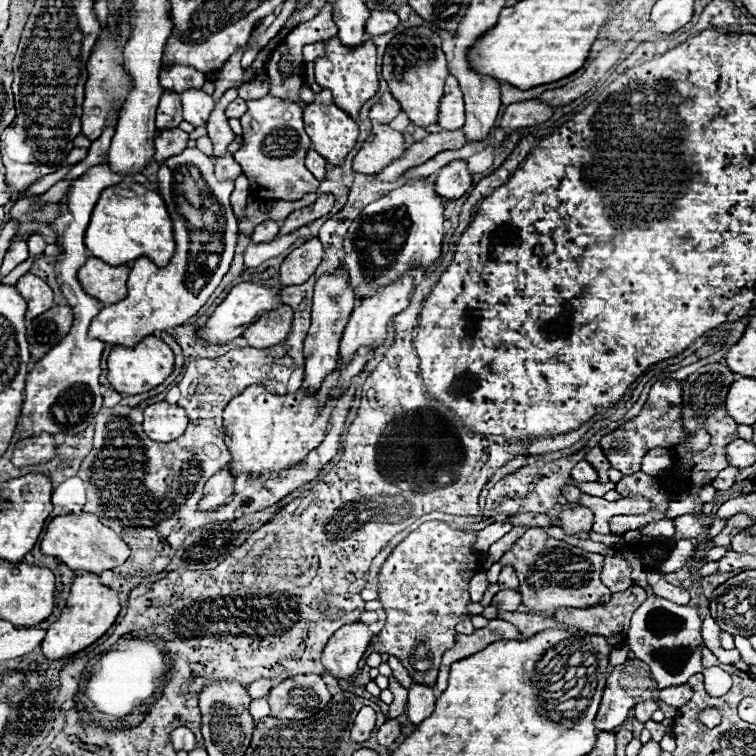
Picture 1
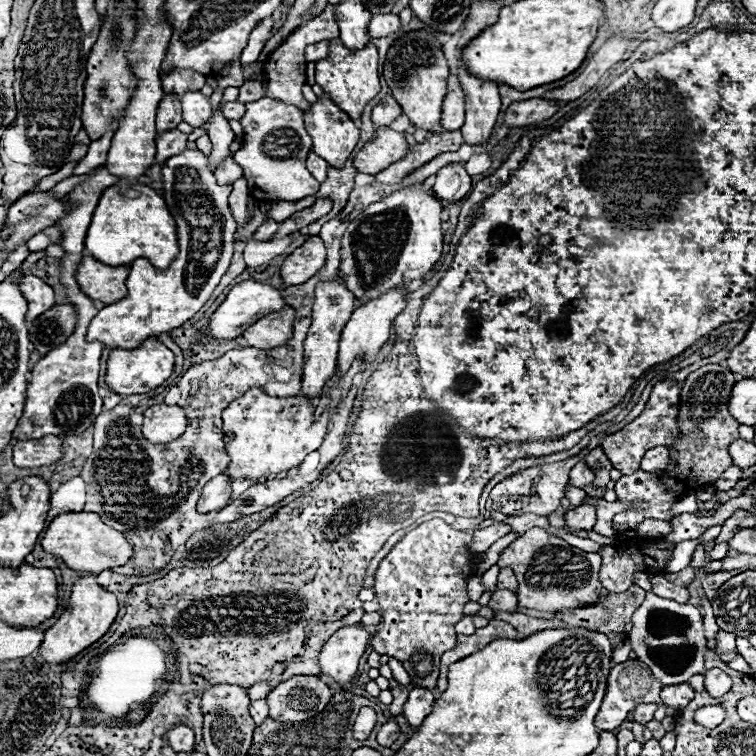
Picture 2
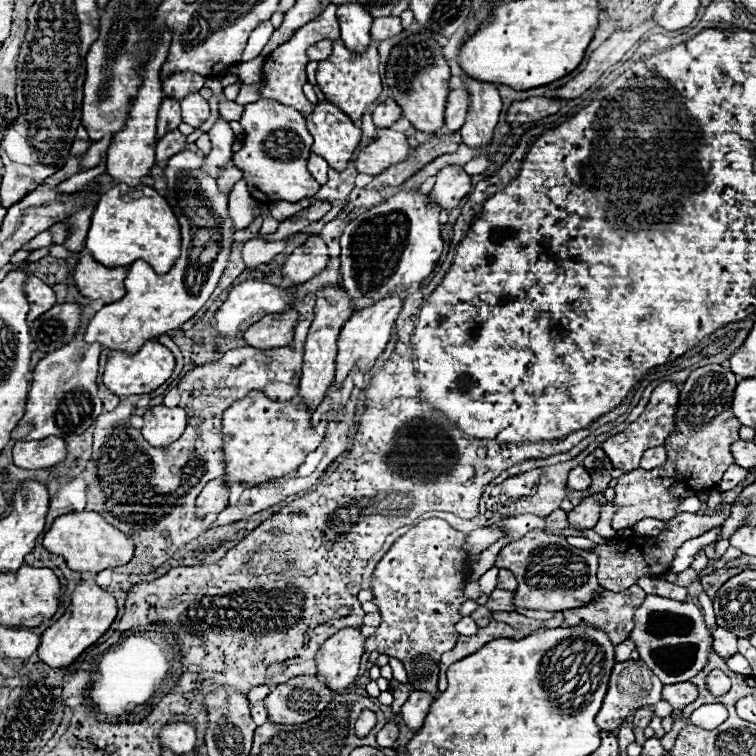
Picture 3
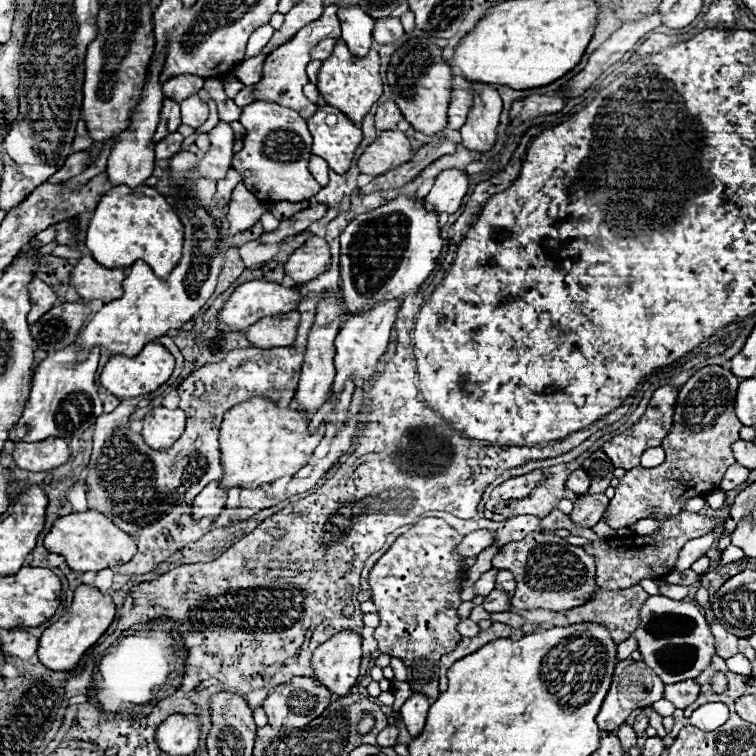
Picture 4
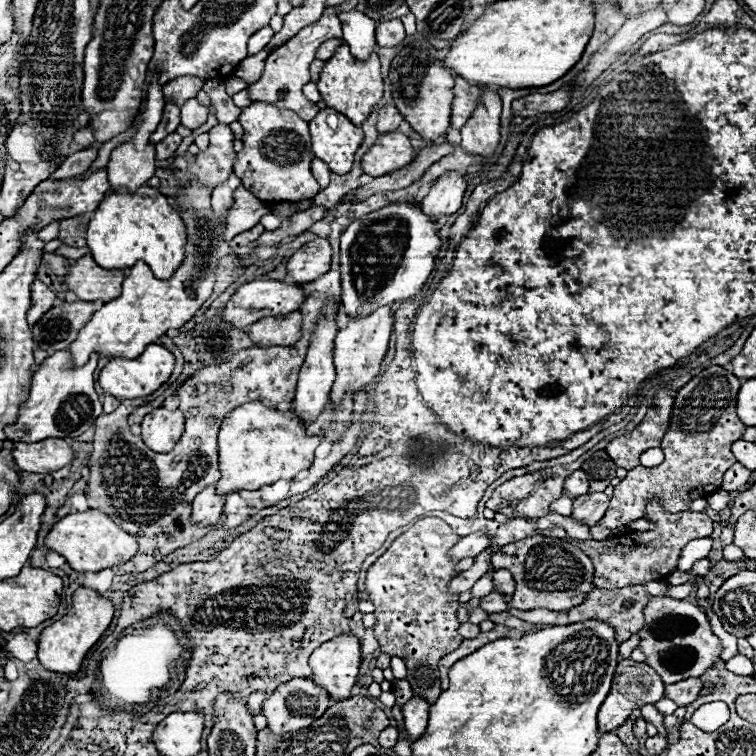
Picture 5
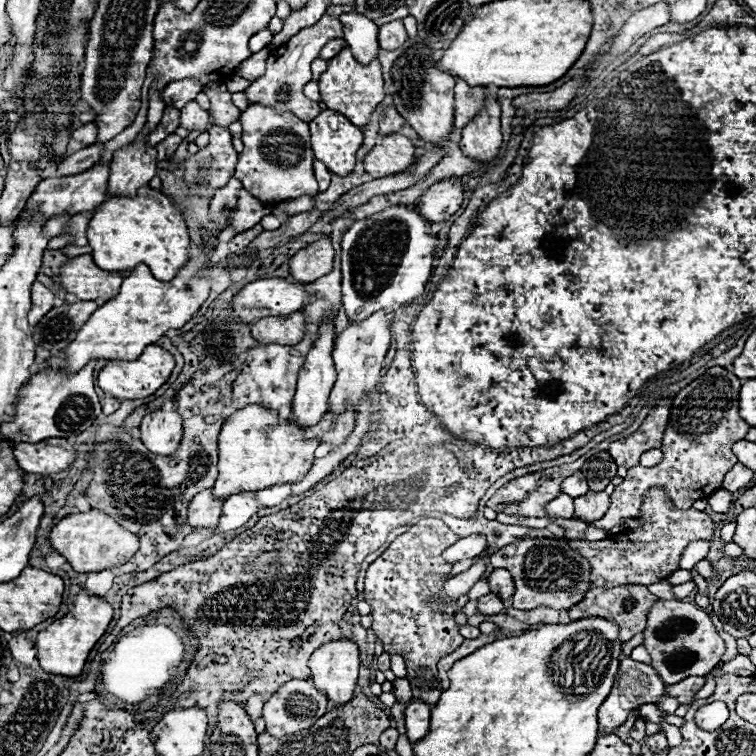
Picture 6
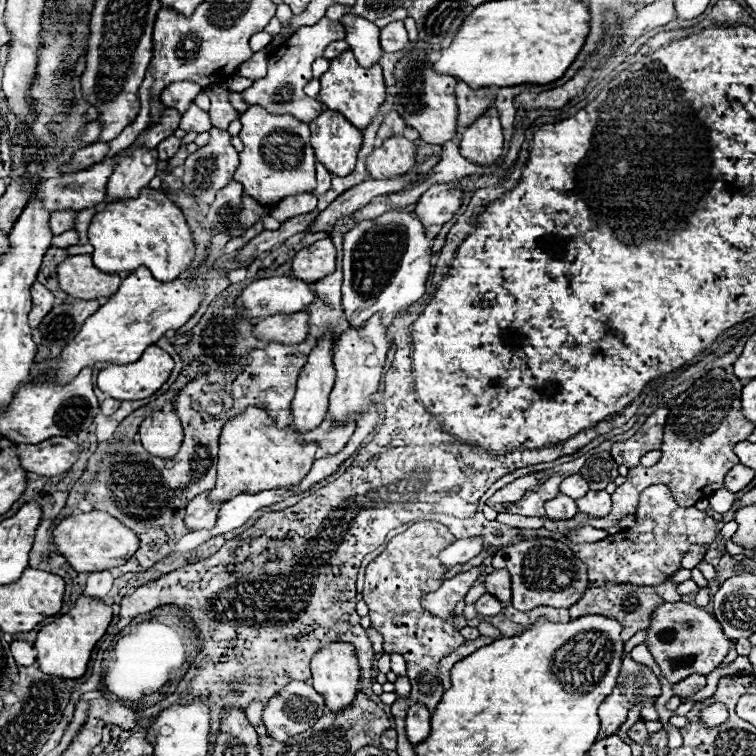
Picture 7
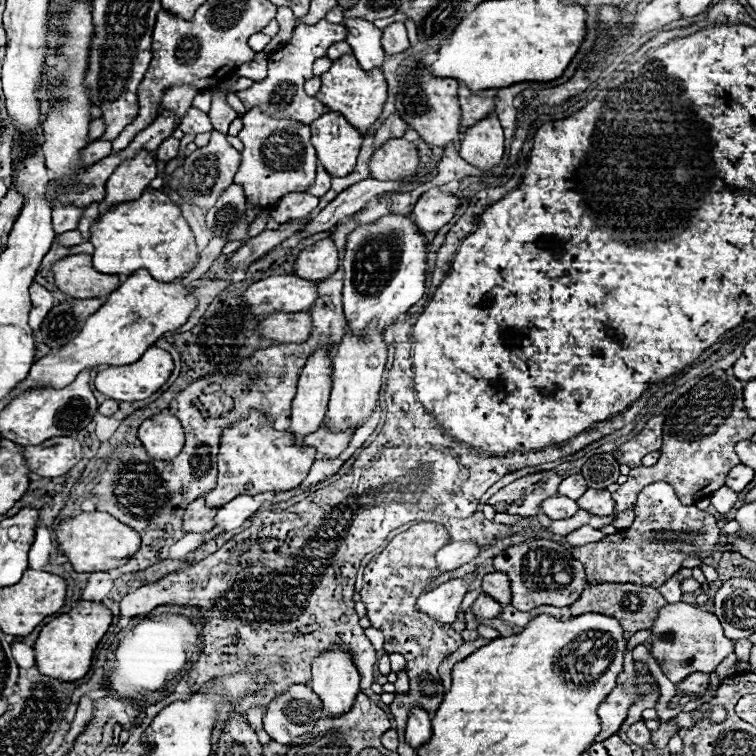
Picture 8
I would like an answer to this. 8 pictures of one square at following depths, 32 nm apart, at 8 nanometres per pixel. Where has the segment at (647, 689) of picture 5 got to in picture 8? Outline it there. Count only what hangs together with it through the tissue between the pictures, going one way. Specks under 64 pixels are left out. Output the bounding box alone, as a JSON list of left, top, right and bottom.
[594,652,652,740]

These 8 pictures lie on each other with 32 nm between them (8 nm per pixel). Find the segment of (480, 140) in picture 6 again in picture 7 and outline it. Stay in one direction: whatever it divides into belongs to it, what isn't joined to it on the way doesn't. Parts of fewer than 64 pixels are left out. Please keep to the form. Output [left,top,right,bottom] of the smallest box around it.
[460,106,504,166]

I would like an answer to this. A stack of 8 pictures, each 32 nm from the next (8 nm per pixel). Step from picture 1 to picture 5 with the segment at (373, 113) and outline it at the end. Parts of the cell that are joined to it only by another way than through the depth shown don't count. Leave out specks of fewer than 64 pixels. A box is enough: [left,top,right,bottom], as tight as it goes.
[378,104,402,134]

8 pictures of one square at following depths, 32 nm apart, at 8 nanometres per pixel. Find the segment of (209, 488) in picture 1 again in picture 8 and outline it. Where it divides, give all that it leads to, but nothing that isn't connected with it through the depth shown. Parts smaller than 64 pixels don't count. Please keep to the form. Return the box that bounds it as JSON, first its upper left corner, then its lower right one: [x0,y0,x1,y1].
[182,498,216,534]

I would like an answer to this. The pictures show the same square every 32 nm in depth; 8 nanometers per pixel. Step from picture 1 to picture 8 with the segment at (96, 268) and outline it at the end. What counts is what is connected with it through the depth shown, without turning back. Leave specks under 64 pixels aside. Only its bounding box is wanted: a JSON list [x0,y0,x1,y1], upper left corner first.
[52,254,120,298]

